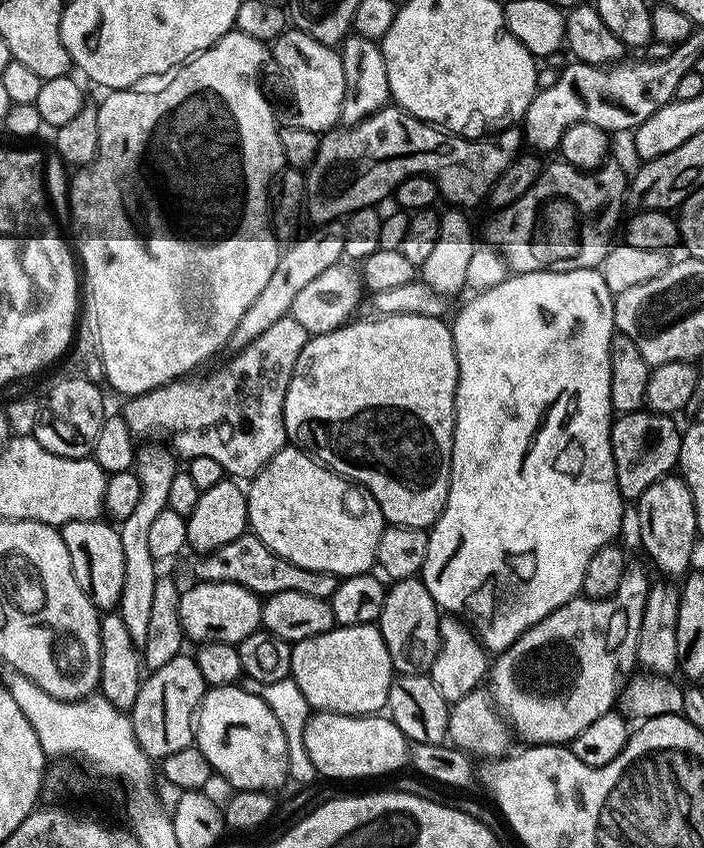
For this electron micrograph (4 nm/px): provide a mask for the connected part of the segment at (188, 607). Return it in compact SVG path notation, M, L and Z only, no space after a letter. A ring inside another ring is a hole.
M230 582L193 583L193 588L185 587L180 594L178 614L182 630L189 641L196 640L201 644L234 644L238 645L260 627L261 597Z

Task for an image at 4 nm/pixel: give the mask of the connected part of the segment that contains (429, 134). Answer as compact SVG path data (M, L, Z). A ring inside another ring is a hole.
M389 106L378 110L362 122L351 126L337 126L320 136L318 154L306 169L306 216L316 226L347 218L359 208L379 205L379 200L384 200L387 196L389 199L395 193L396 187L411 176L431 176L436 182L437 193L443 199L445 196L449 205L472 210L479 200L491 192L498 174L502 174L502 170L506 170L506 166L510 166L510 162L521 155L521 152L522 132L519 127L504 126L495 134L488 134L483 138L465 138L449 134L435 124L427 124L425 120L414 118L409 112Z

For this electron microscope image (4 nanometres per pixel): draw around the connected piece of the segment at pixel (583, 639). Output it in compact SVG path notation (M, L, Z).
M629 567L627 571L625 571L624 581L620 583L618 590L614 594L610 594L601 600L590 600L587 596L581 594L577 596L575 600L558 606L558 610L554 610L546 618L542 618L542 622L530 626L530 630L526 630L506 649L506 651L499 653L493 659L488 672L488 686L493 695L493 700L497 708L501 711L501 715L508 721L513 733L515 733L519 739L521 736L521 738L525 740L523 742L525 745L567 745L578 734L582 734L582 730L586 730L586 726L590 726L590 722L594 722L597 718L602 718L602 714L613 711L613 709L617 707L618 697L622 691L622 681L625 678L631 677L634 669L637 667L636 651L638 650L638 630L642 630L642 614L646 610L646 596L649 587L650 580L644 577L643 570Z

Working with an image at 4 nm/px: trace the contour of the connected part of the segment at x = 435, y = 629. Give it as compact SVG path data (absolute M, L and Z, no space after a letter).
M411 576L387 585L382 602L382 614L378 627L390 650L393 673L428 674L440 651L440 620L442 610L434 602L430 590L426 590L423 579Z

